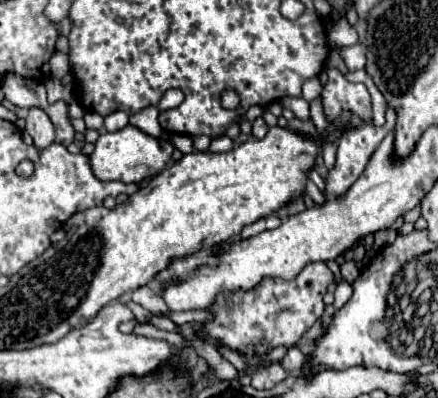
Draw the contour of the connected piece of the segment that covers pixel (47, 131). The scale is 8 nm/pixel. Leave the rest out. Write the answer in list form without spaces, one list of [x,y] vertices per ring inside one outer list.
[[[31,107],[29,109],[25,131],[33,137],[33,143],[39,149],[45,149],[55,139],[55,129],[51,125],[51,119],[47,117],[47,113],[41,107]]]

